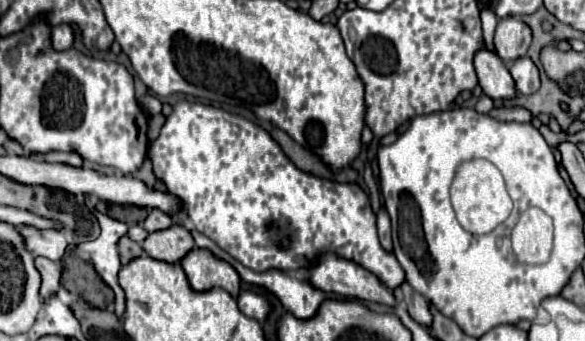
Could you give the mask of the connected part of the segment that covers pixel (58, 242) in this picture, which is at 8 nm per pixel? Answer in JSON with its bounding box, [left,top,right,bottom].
[20,226,66,262]

